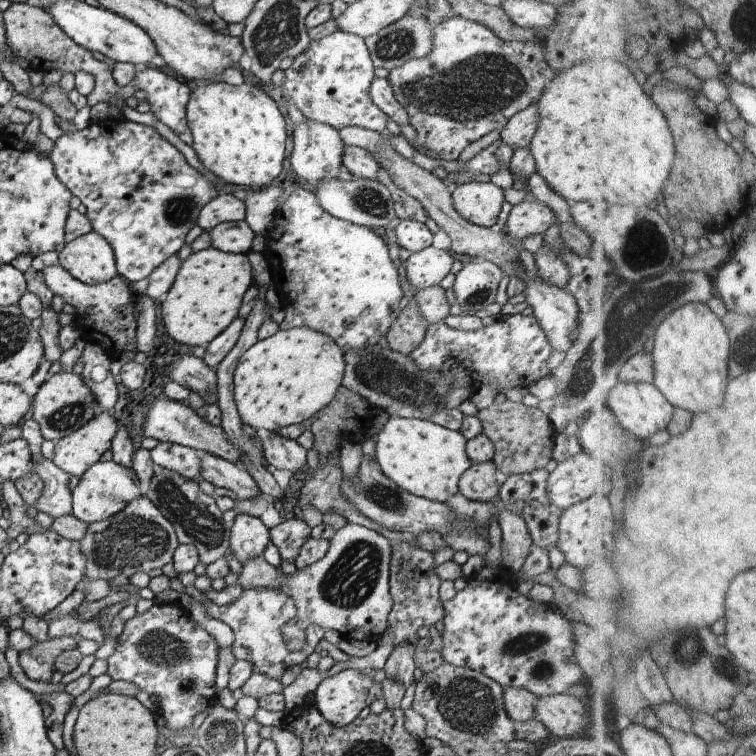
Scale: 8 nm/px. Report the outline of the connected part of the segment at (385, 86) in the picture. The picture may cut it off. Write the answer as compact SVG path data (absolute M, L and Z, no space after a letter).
M375 77L370 84L370 98L376 106L387 114L396 124L406 126L409 124L409 116L406 109L396 100L392 85L388 79Z

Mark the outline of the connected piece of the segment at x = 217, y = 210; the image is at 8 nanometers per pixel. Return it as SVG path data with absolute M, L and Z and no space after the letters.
M222 194L207 202L198 218L198 226L204 231L212 230L225 222L244 221L247 217L246 204L237 194Z

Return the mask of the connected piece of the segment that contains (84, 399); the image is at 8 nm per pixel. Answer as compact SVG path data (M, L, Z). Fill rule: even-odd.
M70 371L54 374L49 380L44 381L38 393L33 398L33 419L38 422L43 437L54 442L80 430L81 426L88 424L94 418L94 404L97 402L92 390L84 384L80 375Z

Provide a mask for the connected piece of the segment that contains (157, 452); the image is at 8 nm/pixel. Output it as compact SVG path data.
M160 442L150 451L156 465L178 472L180 476L195 481L200 474L200 450L182 445Z

